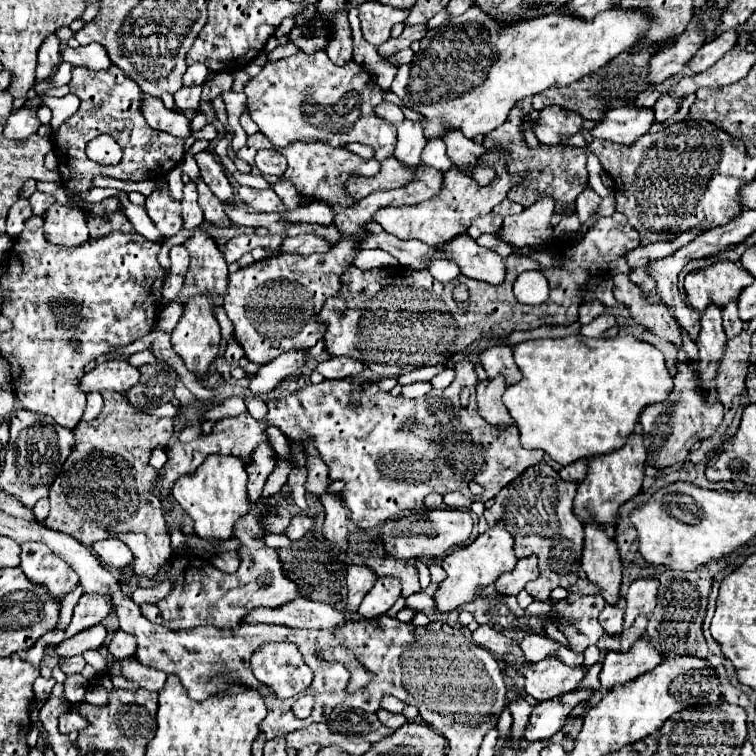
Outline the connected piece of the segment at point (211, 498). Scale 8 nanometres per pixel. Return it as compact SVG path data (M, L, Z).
M212 455L206 457L196 473L180 477L172 487L174 499L182 509L194 519L194 531L206 539L230 539L236 519L248 513L248 495L246 495L246 469L238 457Z

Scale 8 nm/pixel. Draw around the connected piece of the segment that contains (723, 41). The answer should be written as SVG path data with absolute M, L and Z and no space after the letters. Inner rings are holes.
M730 29L722 35L718 35L716 39L712 41L706 41L702 45L702 49L690 59L690 69L694 73L702 73L706 71L708 67L712 67L726 51L730 51L734 45L736 45L736 37L738 37L738 29Z

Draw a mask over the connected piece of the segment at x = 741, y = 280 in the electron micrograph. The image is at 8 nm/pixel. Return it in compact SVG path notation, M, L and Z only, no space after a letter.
M714 261L708 269L696 269L686 275L686 303L696 311L704 311L710 303L724 307L734 301L744 285L752 283L752 275L740 265L740 261Z

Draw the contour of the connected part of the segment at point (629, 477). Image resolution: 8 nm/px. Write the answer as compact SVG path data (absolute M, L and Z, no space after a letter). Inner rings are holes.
M632 433L628 441L618 451L606 453L604 457L592 457L588 461L588 473L584 481L578 485L578 493L574 499L574 513L580 521L594 519L596 523L616 523L618 507L632 499L642 489L644 479L644 465L646 463L646 449L642 443L642 435Z

